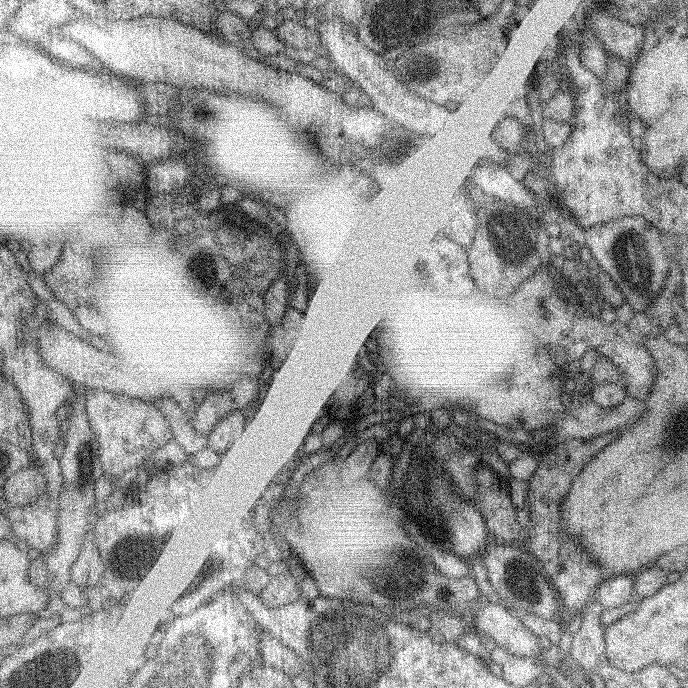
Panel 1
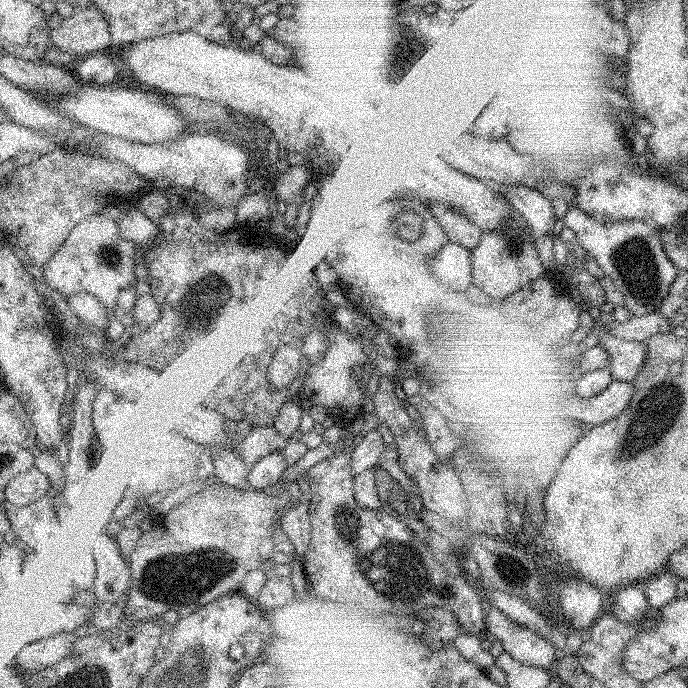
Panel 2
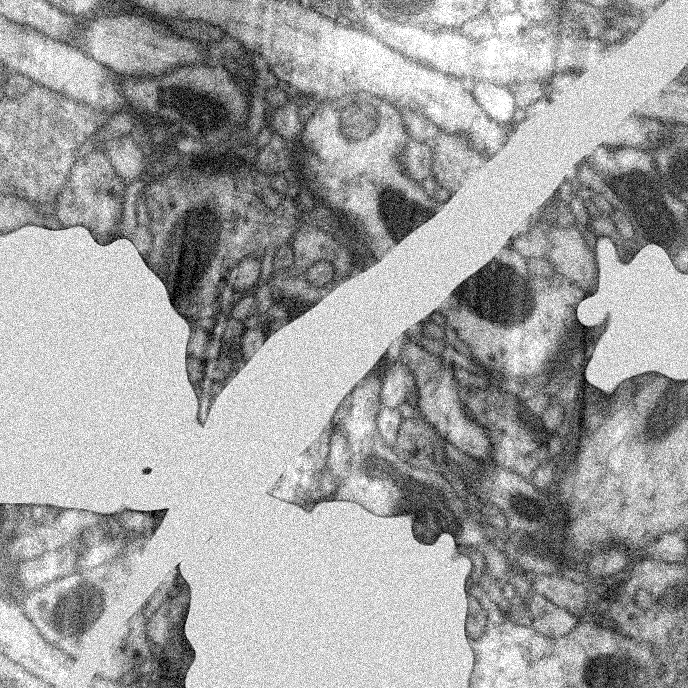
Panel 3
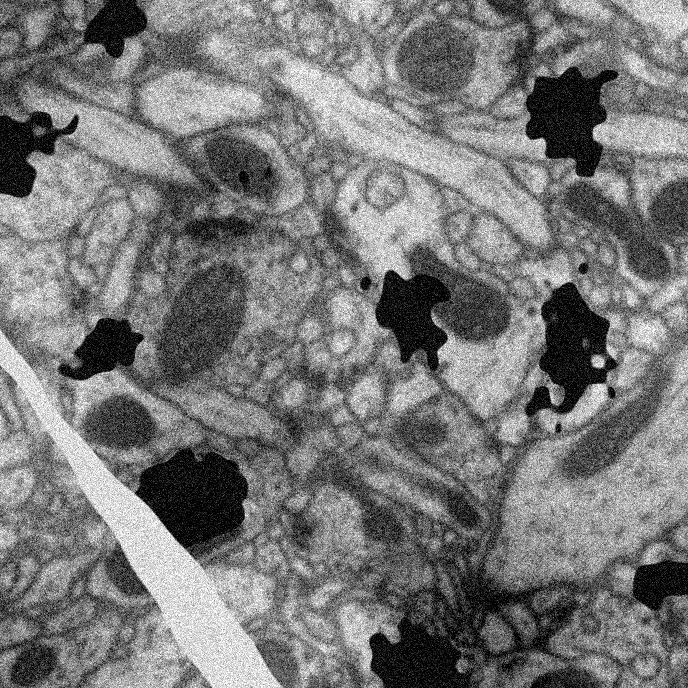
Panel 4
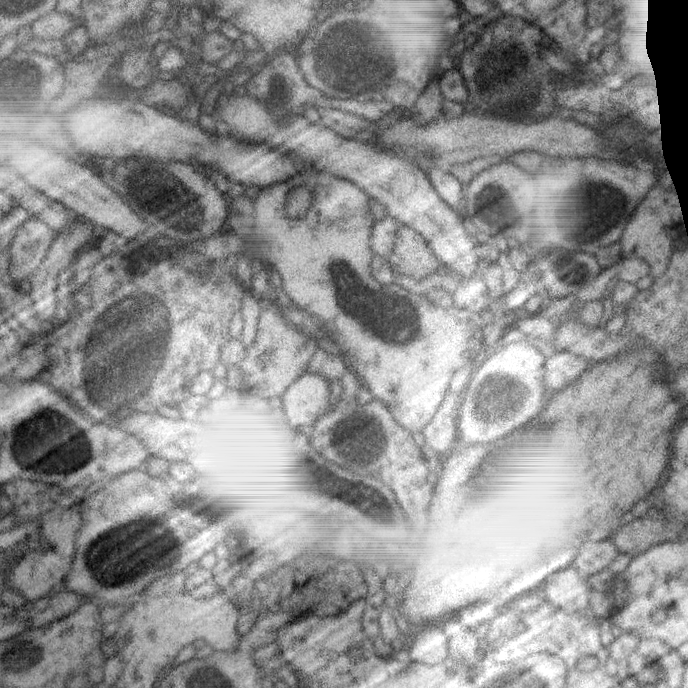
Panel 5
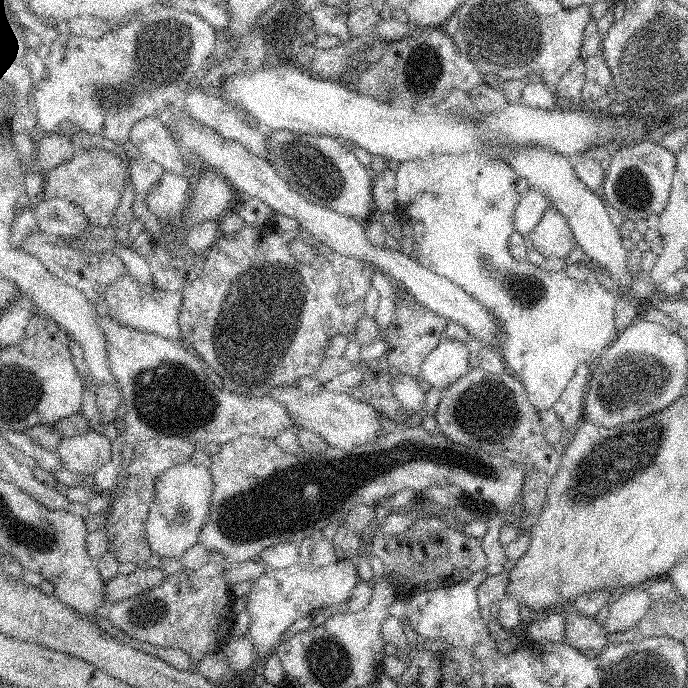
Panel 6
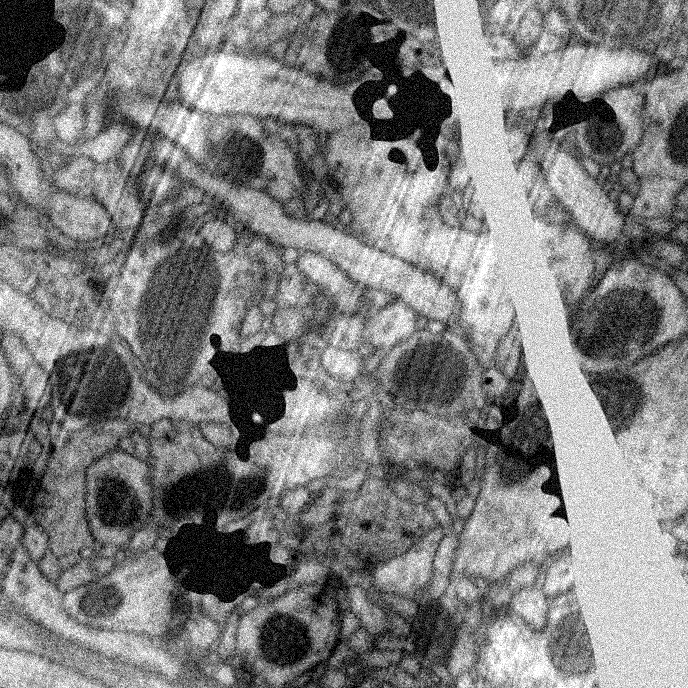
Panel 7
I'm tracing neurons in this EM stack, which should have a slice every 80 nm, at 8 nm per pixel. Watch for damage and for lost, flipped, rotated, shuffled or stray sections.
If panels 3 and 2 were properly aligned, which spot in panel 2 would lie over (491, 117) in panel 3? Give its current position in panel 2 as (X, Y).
(537, 228)

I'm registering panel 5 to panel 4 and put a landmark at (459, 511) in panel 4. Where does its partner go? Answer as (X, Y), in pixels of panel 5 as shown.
(390, 520)

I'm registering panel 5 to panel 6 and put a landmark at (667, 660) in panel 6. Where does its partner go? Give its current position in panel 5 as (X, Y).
(550, 677)

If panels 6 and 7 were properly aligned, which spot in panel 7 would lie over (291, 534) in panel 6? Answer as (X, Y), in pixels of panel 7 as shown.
(227, 515)

